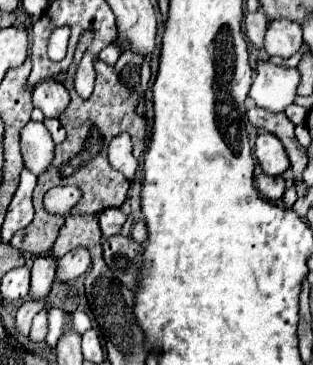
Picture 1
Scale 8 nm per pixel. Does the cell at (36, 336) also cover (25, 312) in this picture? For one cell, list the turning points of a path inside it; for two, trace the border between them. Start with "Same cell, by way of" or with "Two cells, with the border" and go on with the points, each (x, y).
Two cells, with the border (28, 337), (30, 334), (33, 318), (37, 315), (37, 313), (40, 313), (40, 311), (46, 310)

